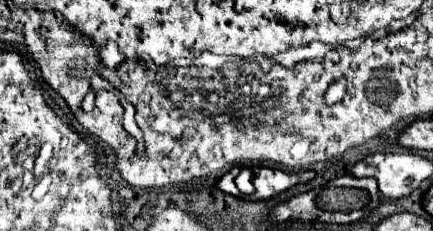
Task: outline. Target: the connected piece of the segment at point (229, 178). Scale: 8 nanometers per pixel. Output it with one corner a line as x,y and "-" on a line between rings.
233,167
229,173
225,173
225,175
215,183
215,187
217,187
219,191
223,191
223,193
229,193
229,195
233,195
233,197
245,199
245,193
241,193
241,191
237,189
237,185
235,185
235,177
239,175
239,171
241,171
241,167

